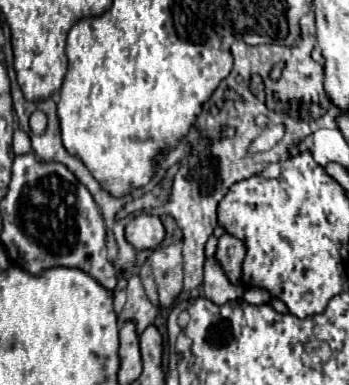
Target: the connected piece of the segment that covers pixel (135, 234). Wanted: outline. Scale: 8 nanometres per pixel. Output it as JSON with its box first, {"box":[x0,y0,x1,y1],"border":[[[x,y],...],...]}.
{"box":[125,214,165,252],"border":[[[141,214],[125,226],[125,238],[129,244],[135,246],[137,252],[139,250],[151,250],[159,242],[163,242],[165,230],[163,230],[163,224],[157,216]]]}

